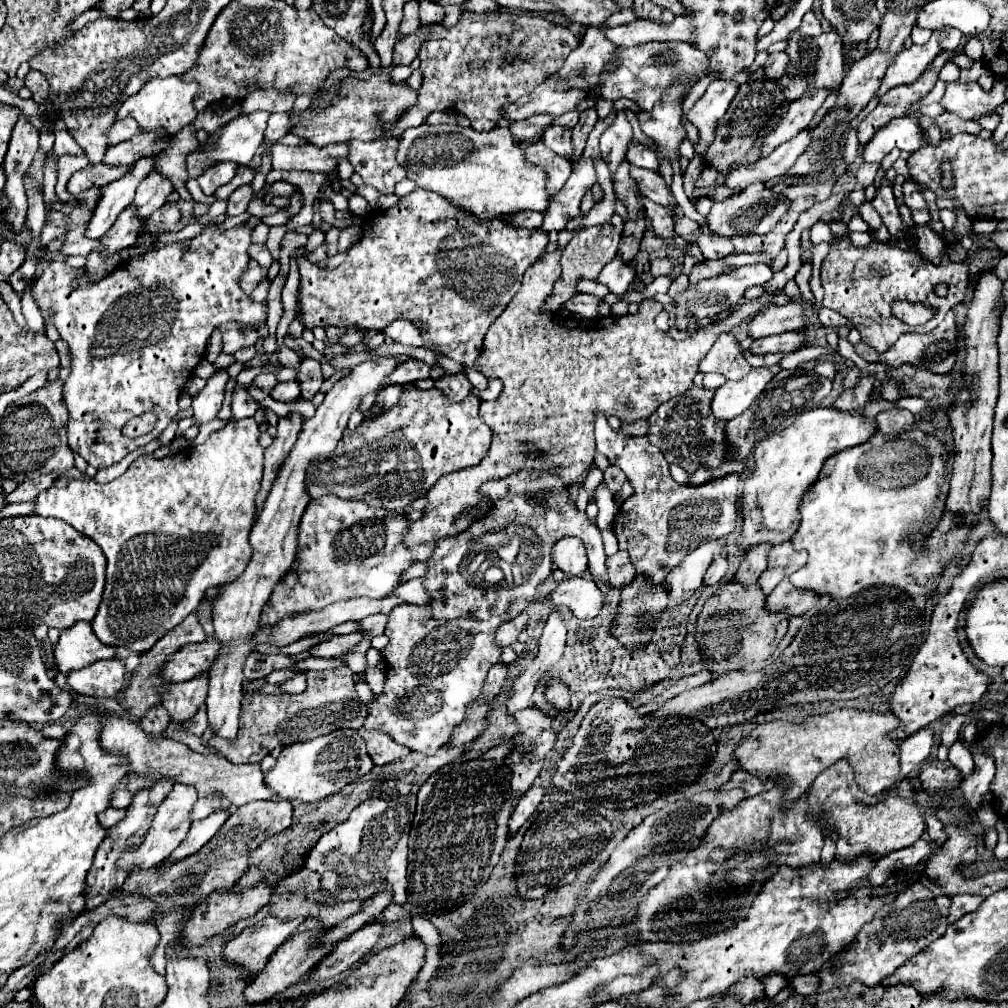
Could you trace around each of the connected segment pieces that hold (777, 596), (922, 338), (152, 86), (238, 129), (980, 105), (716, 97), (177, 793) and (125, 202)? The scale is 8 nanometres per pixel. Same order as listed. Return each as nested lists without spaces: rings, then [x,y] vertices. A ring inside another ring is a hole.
[[[784,579],[768,597],[766,597],[766,609],[770,613],[780,613],[780,611],[788,611],[790,617],[798,617],[798,615],[806,615],[812,609],[825,609],[831,601],[828,595],[808,595],[806,591],[798,591],[794,589],[794,585],[790,585],[788,579]]]
[[[954,311],[946,313],[946,319],[930,333],[918,335],[918,333],[904,333],[900,339],[880,355],[880,363],[886,365],[888,369],[896,369],[904,363],[916,363],[916,367],[924,367],[926,371],[944,375],[948,373],[954,363],[956,363],[956,321],[954,321]]]
[[[182,77],[150,79],[136,95],[128,97],[122,103],[116,119],[132,117],[138,121],[140,131],[166,131],[170,135],[176,135],[180,129],[190,125],[198,115],[198,111],[192,105],[196,93],[198,93],[198,85],[196,83],[184,83]]]
[[[254,111],[254,113],[250,113],[250,115],[240,115],[240,117],[232,119],[232,121],[222,129],[222,133],[220,133],[216,139],[208,137],[208,141],[200,143],[198,149],[186,157],[188,179],[200,177],[208,167],[212,167],[212,165],[216,165],[216,163],[222,163],[222,161],[234,161],[234,163],[238,163],[238,165],[248,165],[248,163],[252,161],[254,153],[256,153],[256,151],[260,149],[260,145],[262,145],[268,117],[270,117],[268,111]],[[208,143],[212,145],[212,151],[204,153],[202,147],[208,145]]]
[[[996,81],[992,93],[986,93],[978,83],[946,83],[946,93],[940,101],[944,111],[960,115],[962,119],[972,119],[974,115],[994,113],[998,105],[1004,103],[1004,81]]]
[[[712,81],[706,93],[696,101],[696,105],[688,111],[688,121],[698,129],[698,143],[694,145],[700,157],[706,155],[706,149],[714,141],[714,131],[718,119],[726,113],[730,99],[736,95],[736,85],[732,81]]]
[[[174,783],[172,791],[168,793],[168,797],[160,803],[152,827],[150,831],[144,835],[144,841],[138,849],[132,851],[124,851],[124,855],[120,857],[120,867],[124,871],[132,871],[134,867],[154,867],[158,863],[162,863],[164,859],[168,859],[168,855],[172,855],[172,851],[184,841],[184,837],[188,835],[188,829],[192,825],[192,819],[188,819],[190,811],[192,811],[192,803],[196,803],[198,793],[194,787],[182,785],[182,783]]]
[[[156,157],[140,159],[138,163],[134,163],[134,169],[128,175],[124,175],[122,179],[104,187],[102,199],[98,201],[98,207],[96,207],[92,219],[86,227],[86,233],[84,233],[84,235],[88,235],[88,239],[102,237],[112,227],[112,223],[120,215],[120,211],[132,203],[134,191],[136,191],[138,183],[152,171],[154,159]]]

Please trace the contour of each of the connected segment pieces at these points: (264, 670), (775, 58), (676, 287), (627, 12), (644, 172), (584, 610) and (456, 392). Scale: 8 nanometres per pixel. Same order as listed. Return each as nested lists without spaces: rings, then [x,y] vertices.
[[[256,651],[250,653],[244,665],[244,677],[248,679],[262,679],[270,675],[276,669],[286,669],[292,665],[292,659],[288,655],[260,655]]]
[[[772,53],[768,61],[764,63],[764,77],[766,79],[780,79],[782,73],[786,71],[788,65],[788,55],[786,53]]]
[[[681,274],[678,276],[674,282],[670,285],[668,289],[668,295],[674,300],[680,293],[686,291],[689,286],[688,276]]]
[[[623,9],[618,13],[611,15],[605,22],[610,27],[615,27],[617,25],[623,25],[626,23],[630,23],[636,20],[636,14],[634,13],[633,9]]]
[[[630,165],[630,173],[632,173],[632,179],[636,179],[636,185],[638,185],[638,191],[652,199],[654,203],[660,203],[664,205],[670,213],[672,213],[672,195],[668,193],[668,187],[664,183],[664,179],[656,173],[656,171],[650,171],[650,169],[642,169],[642,167],[636,167],[636,165]]]
[[[588,577],[564,579],[548,599],[552,605],[564,605],[578,619],[592,619],[604,605],[604,595]]]
[[[456,373],[456,375],[442,375],[440,379],[436,379],[436,389],[444,391],[444,395],[448,395],[448,399],[466,399],[472,391],[472,385],[468,381],[468,377],[464,373]]]

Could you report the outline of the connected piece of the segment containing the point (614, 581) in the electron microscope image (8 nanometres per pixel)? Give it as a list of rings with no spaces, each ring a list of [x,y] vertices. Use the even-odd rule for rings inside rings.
[[[618,551],[616,555],[608,557],[606,567],[608,567],[608,583],[616,589],[626,587],[626,583],[632,583],[632,579],[636,577],[636,571],[632,569],[634,565],[630,563],[626,551]]]

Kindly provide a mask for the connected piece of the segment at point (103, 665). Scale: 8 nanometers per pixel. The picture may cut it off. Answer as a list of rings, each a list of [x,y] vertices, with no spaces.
[[[118,659],[96,661],[88,667],[68,673],[68,685],[82,695],[116,697],[124,685],[124,663]]]

